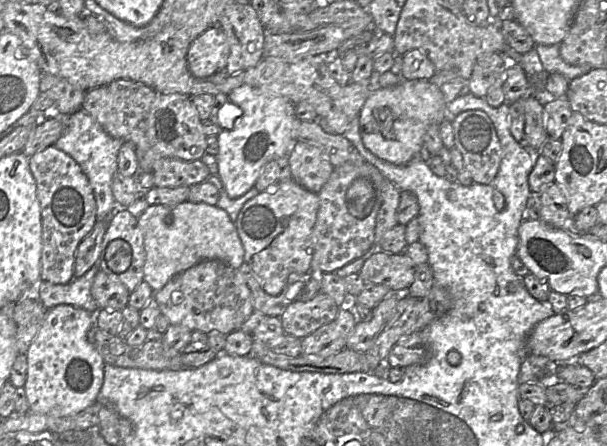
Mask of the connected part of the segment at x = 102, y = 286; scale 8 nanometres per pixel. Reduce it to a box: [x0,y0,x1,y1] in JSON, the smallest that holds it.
[91,270,130,311]

